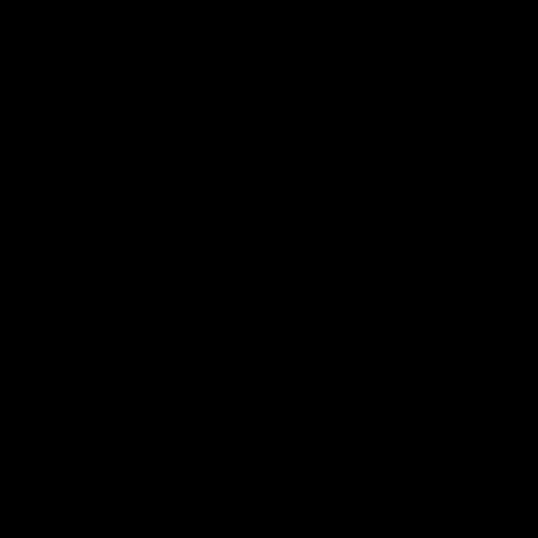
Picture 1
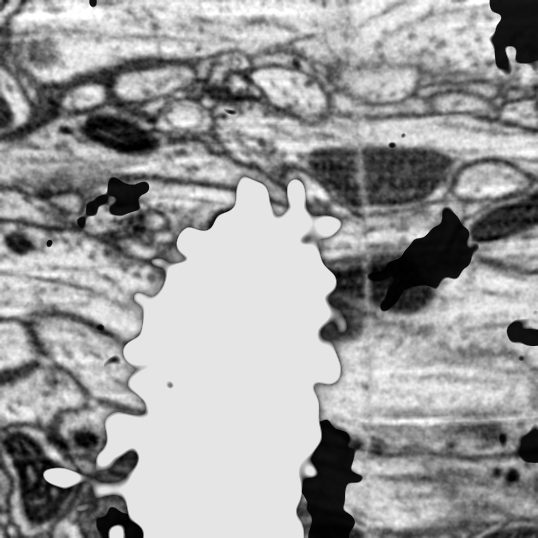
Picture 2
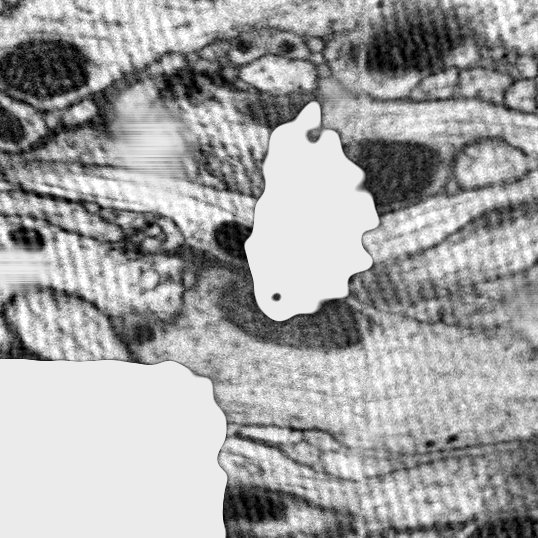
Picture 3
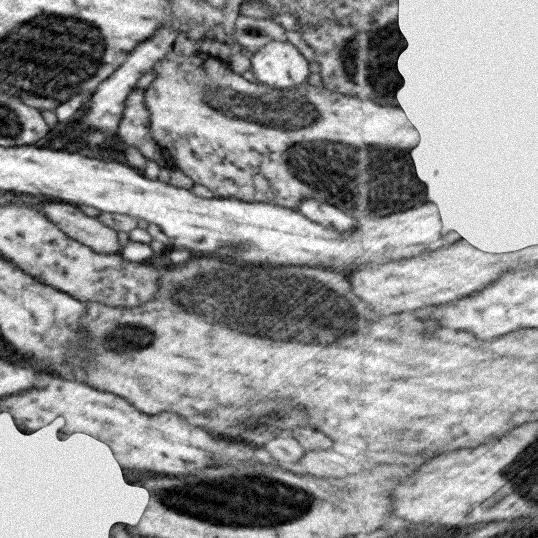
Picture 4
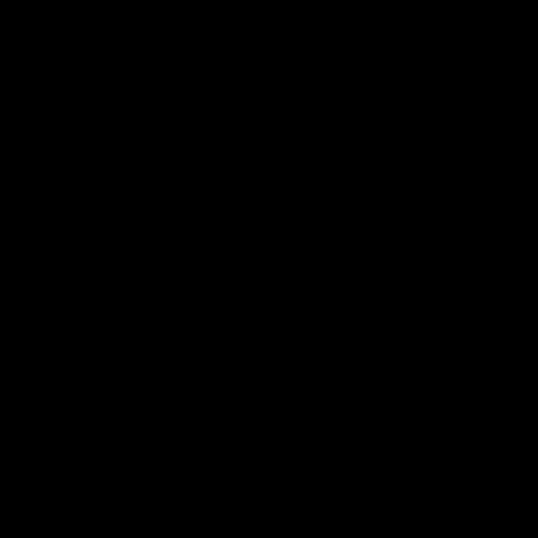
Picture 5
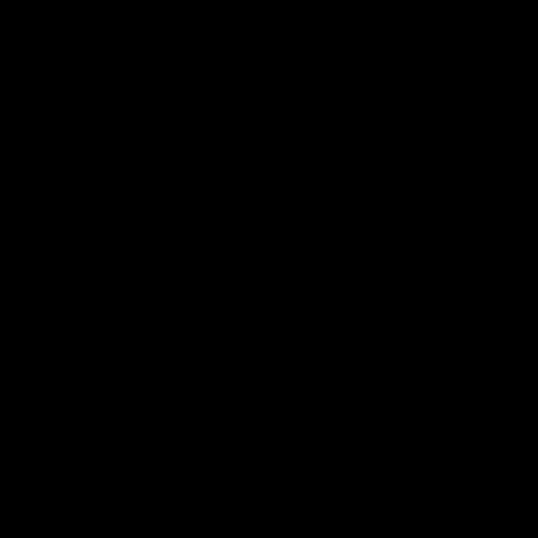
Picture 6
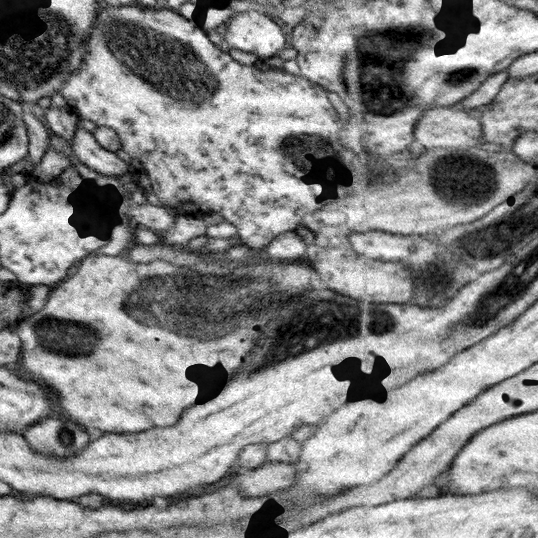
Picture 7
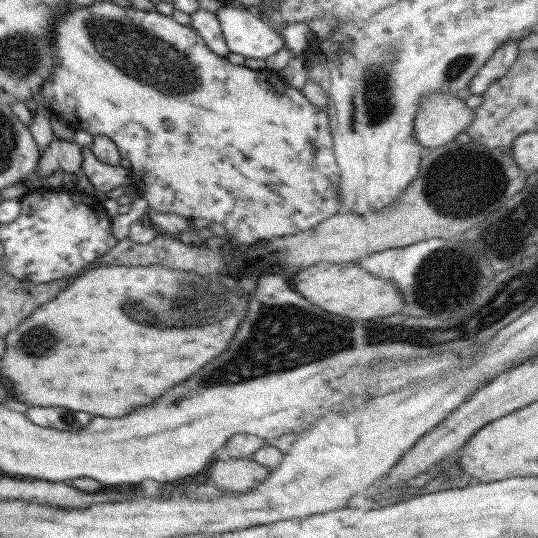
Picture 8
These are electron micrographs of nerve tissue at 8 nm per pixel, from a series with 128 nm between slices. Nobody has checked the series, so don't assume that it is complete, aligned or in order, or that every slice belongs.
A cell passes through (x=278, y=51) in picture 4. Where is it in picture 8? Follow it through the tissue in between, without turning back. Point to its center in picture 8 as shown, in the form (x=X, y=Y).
(x=245, y=35)

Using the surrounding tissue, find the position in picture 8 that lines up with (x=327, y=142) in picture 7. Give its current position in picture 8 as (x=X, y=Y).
(x=332, y=159)

